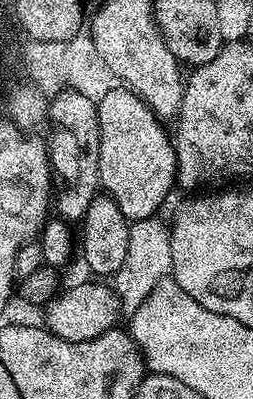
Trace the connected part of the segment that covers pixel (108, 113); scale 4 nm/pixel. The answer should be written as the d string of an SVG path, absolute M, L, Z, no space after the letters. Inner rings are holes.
M124 85L112 87L102 99L96 100L97 116L99 117L99 177L101 178L101 187L104 188L108 194L112 195L115 205L119 205L119 209L123 209L123 217L127 217L131 221L134 219L151 219L158 214L157 210L165 203L165 198L169 195L169 190L174 190L177 182L177 150L173 147L173 139L165 132L166 124L158 119L155 112L153 112L145 102L140 99L137 94L130 91Z

